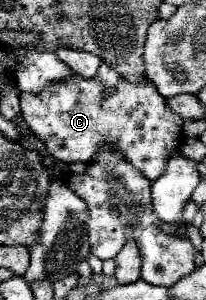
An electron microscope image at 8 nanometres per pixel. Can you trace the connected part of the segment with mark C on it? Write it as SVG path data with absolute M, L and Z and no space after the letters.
M72 75L64 81L46 85L38 95L20 93L20 107L26 125L40 141L44 141L48 153L62 163L90 163L92 157L96 157L102 149L114 149L134 169L142 171L150 181L156 181L156 177L160 177L172 153L184 141L182 133L184 119L168 107L168 101L158 93L158 89L152 85L152 81L148 81L146 75L142 75L140 81L136 83L118 81L118 85L110 89L106 89L104 83L100 83L96 77L84 79L80 75Z

